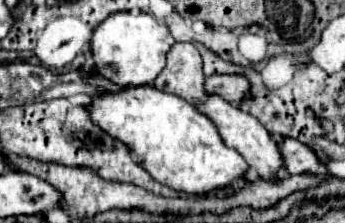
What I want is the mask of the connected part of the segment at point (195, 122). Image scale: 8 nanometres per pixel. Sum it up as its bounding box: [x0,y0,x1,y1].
[87,86,247,194]

